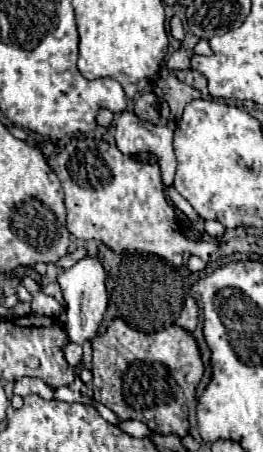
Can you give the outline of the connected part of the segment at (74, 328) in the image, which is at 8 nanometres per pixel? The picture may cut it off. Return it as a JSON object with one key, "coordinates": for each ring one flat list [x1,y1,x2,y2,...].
{"coordinates":[[85,257,83,261,75,263,73,267,61,271,57,275,57,283,63,289,65,297,65,319,61,317,61,323,65,325,65,331,73,343,85,343,91,341,97,335,99,323,103,319,103,313,107,309,107,291,105,291,105,271,95,257]]}

